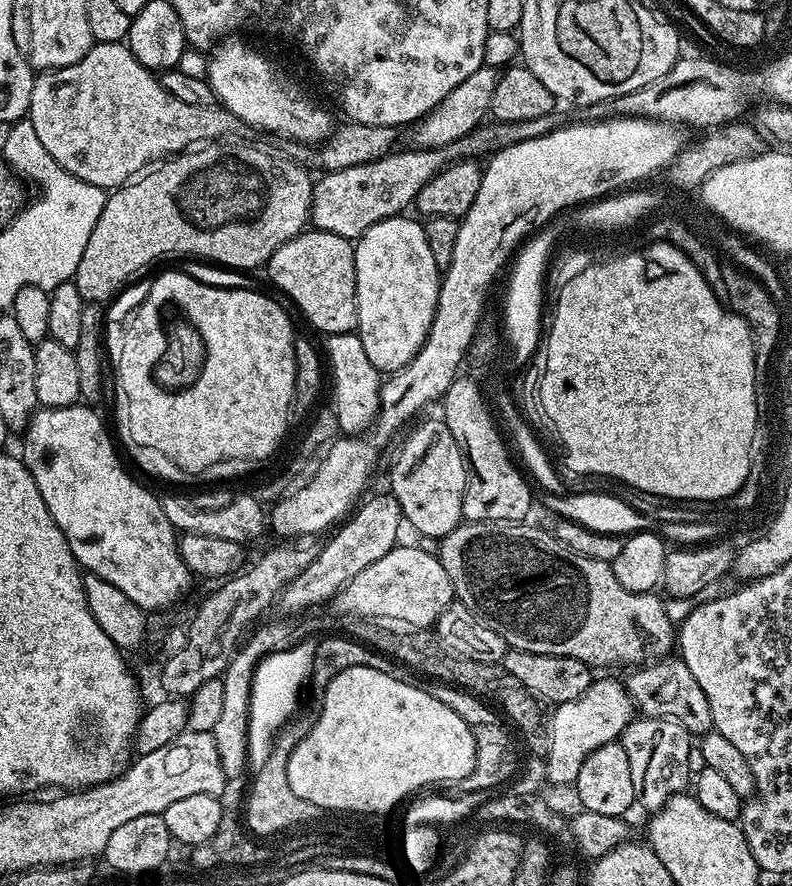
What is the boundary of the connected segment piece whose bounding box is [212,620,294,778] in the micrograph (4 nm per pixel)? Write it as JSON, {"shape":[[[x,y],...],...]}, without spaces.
{"shape":[[[272,620],[269,624],[263,624],[264,623],[261,623],[259,627],[243,641],[243,644],[231,657],[221,677],[225,697],[222,715],[218,717],[218,722],[214,725],[212,737],[218,746],[218,754],[222,758],[224,775],[229,778],[242,775],[248,768],[249,696],[251,694],[252,679],[255,676],[255,670],[257,666],[259,666],[259,663],[268,655],[272,655],[278,651],[286,651],[286,649],[291,647],[294,643],[292,628],[286,621]]]}

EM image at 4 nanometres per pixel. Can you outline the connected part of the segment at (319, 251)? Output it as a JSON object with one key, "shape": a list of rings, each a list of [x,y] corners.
{"shape":[[[305,230],[293,240],[287,240],[268,259],[268,276],[296,303],[296,308],[328,336],[356,332],[356,271],[354,270],[353,241],[338,234]]]}

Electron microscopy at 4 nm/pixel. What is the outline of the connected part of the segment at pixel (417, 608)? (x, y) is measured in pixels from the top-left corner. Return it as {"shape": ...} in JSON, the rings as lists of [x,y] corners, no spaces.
{"shape":[[[397,546],[382,554],[378,562],[370,562],[370,566],[362,570],[362,574],[350,578],[347,586],[332,597],[330,608],[344,616],[377,616],[380,620],[401,620],[402,623],[409,624],[409,629],[428,630],[453,603],[452,579],[450,574],[446,574],[439,555],[435,551],[427,552],[424,548]]]}

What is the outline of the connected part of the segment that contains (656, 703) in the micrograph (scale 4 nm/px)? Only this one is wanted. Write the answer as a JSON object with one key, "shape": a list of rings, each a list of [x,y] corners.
{"shape":[[[656,658],[643,666],[637,667],[626,679],[628,693],[632,696],[633,705],[641,708],[644,716],[659,716],[665,720],[676,720],[689,734],[703,734],[713,731],[710,702],[702,694],[690,666],[679,658]]]}

